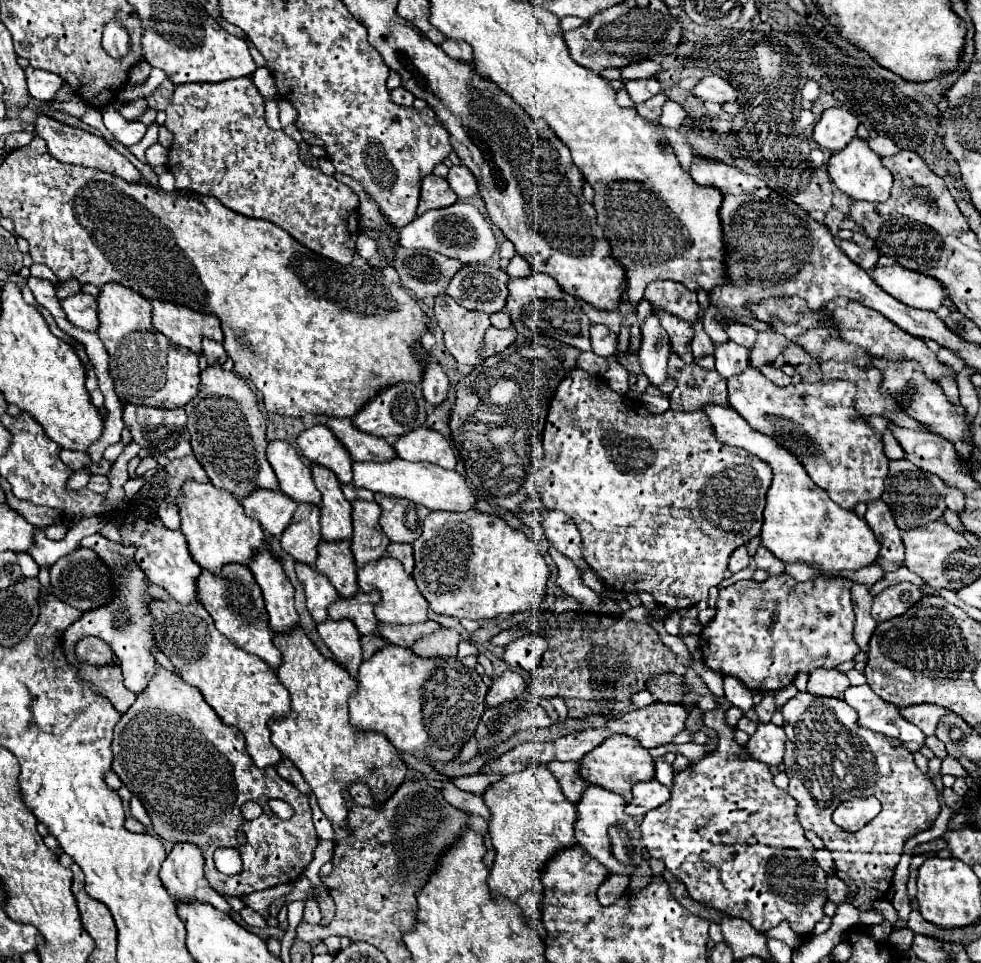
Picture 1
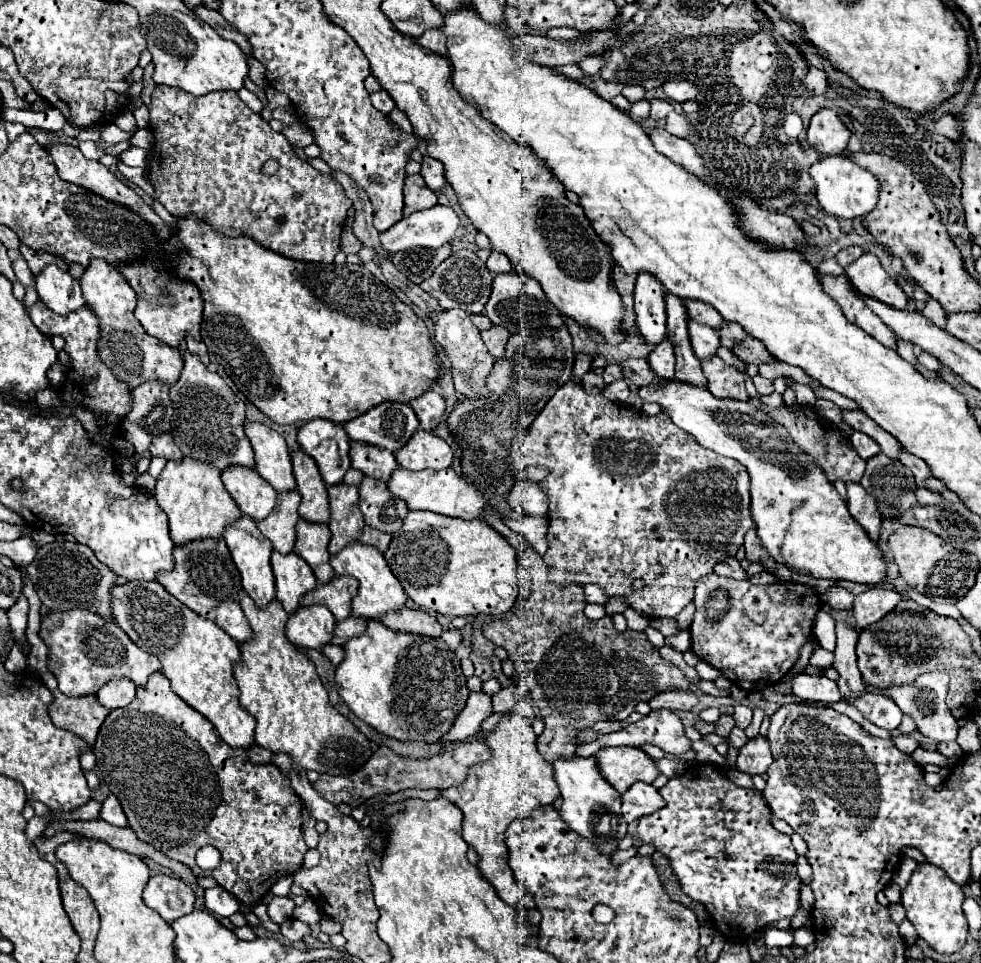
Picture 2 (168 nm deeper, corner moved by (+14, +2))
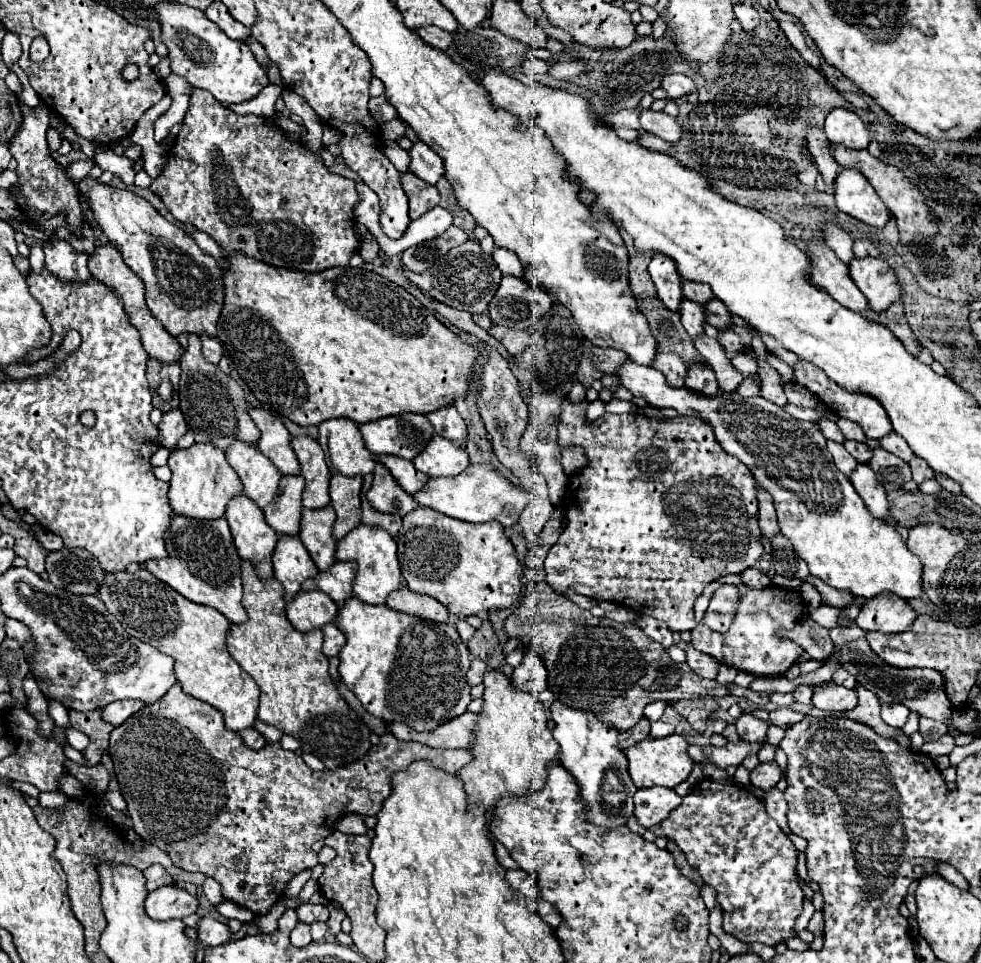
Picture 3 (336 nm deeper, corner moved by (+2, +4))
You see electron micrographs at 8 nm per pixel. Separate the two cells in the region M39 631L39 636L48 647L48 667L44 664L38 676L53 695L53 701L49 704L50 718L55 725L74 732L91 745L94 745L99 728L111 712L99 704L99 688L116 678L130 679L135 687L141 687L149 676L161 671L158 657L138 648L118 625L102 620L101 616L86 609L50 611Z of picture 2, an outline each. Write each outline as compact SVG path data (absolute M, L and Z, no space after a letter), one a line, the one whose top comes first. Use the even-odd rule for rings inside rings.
M86 609L50 611L39 631L48 647L47 668L58 679L59 691L68 697L95 695L104 683L116 678L130 679L135 687L141 687L149 676L161 671L158 657L138 648L118 625L102 620L101 616Z
M46 664L38 676L52 692L53 701L49 704L49 713L54 724L74 732L74 735L81 736L86 742L94 745L99 728L102 727L104 719L111 710L99 704L97 694L66 696L59 691L58 679L55 679L50 668L46 668Z

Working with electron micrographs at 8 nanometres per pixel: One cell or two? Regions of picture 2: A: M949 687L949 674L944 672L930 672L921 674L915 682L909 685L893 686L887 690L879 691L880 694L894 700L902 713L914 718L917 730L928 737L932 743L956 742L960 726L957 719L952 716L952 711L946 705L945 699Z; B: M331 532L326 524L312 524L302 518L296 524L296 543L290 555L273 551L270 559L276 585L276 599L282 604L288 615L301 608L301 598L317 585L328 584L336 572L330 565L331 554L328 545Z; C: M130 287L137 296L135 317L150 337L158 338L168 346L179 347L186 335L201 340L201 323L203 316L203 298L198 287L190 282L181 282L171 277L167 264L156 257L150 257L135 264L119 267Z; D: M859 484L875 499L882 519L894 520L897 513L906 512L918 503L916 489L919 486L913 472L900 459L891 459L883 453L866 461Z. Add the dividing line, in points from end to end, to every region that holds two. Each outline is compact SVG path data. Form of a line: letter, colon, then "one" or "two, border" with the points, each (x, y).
A: one
B: two, border (293, 552), (306, 562), (319, 584)
C: one
D: one

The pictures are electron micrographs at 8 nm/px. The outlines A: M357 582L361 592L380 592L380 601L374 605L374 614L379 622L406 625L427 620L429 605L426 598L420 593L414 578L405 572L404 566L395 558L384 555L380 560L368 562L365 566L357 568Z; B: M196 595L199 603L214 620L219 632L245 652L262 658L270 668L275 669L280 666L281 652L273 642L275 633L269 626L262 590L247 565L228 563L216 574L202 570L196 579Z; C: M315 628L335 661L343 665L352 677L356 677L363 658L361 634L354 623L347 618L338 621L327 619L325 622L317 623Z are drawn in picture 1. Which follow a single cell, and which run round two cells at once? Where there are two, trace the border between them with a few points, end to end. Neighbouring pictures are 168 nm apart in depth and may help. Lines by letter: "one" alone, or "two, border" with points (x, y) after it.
A: one
B: one
C: one

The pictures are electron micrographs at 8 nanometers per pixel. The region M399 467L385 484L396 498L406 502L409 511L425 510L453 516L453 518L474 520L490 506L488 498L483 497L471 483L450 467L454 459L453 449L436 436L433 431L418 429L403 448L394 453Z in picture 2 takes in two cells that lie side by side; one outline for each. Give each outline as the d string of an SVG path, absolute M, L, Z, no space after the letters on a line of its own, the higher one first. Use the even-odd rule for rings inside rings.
M418 429L403 448L394 453L396 462L410 471L449 468L453 449L433 431Z
M399 466L392 472L390 479L385 484L393 496L406 502L409 511L425 510L443 516L474 520L482 518L481 513L485 512L486 508L490 506L488 498L478 493L478 490L471 486L467 479L458 476L451 467L441 470L410 471L410 469Z

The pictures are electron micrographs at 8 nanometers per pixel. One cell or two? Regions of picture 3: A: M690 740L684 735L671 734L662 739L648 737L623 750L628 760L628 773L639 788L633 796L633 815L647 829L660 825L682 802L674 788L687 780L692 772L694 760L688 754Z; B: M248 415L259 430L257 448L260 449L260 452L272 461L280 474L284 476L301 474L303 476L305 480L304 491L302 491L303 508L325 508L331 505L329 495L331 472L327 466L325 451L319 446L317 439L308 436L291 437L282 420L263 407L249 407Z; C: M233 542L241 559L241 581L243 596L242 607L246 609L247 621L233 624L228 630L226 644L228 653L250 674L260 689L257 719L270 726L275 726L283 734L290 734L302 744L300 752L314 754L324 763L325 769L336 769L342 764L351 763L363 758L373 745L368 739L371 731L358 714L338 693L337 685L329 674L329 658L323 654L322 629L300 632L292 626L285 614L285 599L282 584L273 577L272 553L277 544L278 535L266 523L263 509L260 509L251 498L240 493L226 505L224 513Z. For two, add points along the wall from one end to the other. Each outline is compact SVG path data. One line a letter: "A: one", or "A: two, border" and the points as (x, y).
A: two, border (639, 789), (652, 785), (663, 785), (672, 789)
B: two, border (291, 437), (289, 443), (301, 473)
C: two, border (241, 559), (246, 559), (262, 578), (272, 577)

